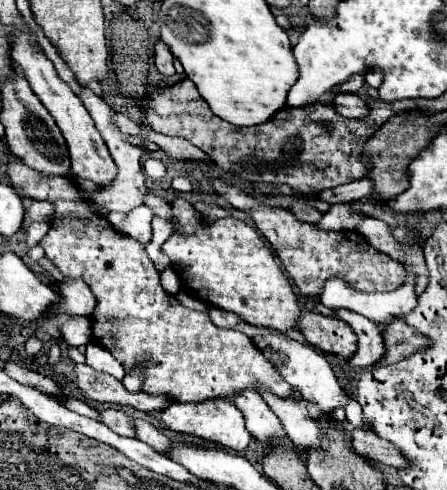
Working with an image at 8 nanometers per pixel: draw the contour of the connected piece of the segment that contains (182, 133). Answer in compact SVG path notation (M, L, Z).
M356 74L336 89L324 93L312 105L298 109L284 107L270 121L256 127L236 127L216 117L190 79L180 81L174 87L152 89L148 93L144 113L154 131L188 139L198 149L202 149L214 163L226 161L220 163L220 167L234 171L246 181L288 185L296 193L318 195L324 189L362 179L368 169L362 161L362 149L366 139L370 139L376 129L380 129L380 125L384 125L390 117L400 113L394 109L392 103L386 103L382 99L366 99L366 117L342 119L340 115L336 115L332 101L334 93L356 93L364 82L364 74Z

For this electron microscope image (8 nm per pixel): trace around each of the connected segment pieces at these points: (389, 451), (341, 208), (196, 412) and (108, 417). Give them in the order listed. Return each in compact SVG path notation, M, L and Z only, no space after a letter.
M352 429L352 431L346 431L346 435L350 437L352 447L362 457L384 463L384 465L390 465L390 467L404 467L406 465L402 453L394 445L390 445L390 441L380 439L374 431L370 431L370 429Z
M332 205L330 211L324 213L316 225L326 231L350 231L360 223L360 219L362 213L356 209L348 205Z
M204 401L204 403L172 403L162 411L162 421L168 429L196 435L202 439L208 439L212 443L218 443L232 451L244 451L250 443L250 433L244 427L244 417L236 409L232 401Z
M96 407L96 413L100 415L100 421L104 425L108 425L112 431L116 431L118 435L126 435L126 437L134 437L134 427L132 427L132 421L126 413L118 411L118 409L100 409Z

